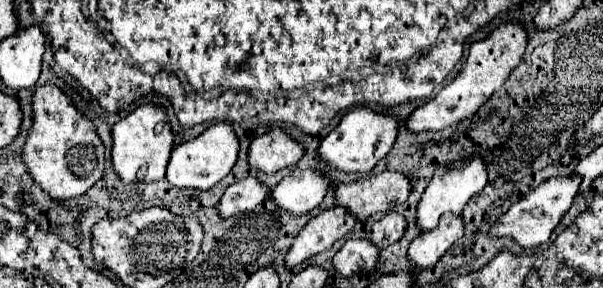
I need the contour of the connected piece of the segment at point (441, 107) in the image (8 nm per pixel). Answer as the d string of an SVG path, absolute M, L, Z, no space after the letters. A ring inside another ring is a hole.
M506 22L500 24L488 38L470 44L470 54L456 76L452 84L442 88L434 98L430 98L426 104L418 106L406 120L406 128L410 132L424 132L424 130L442 130L448 128L460 120L470 118L478 112L478 108L496 92L502 88L502 84L508 80L510 72L520 64L522 54L526 50L526 30L520 24Z

